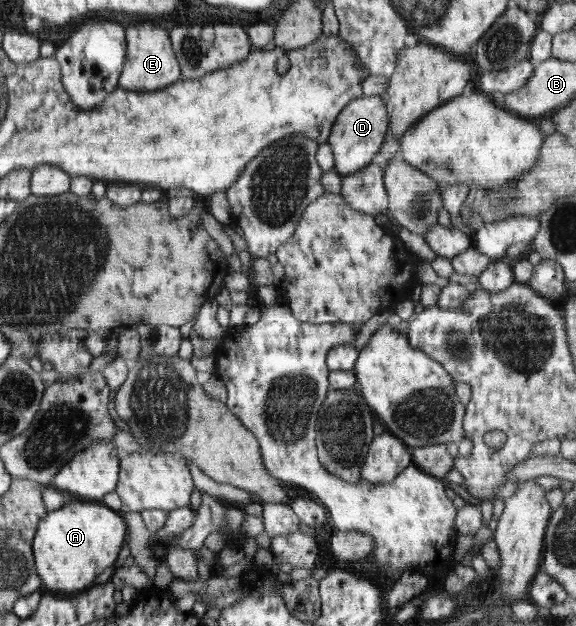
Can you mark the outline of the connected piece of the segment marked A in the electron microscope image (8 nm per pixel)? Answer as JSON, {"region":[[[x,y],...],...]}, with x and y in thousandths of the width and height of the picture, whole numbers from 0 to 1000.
{"region":[[[120,799],[104,813],[83,818],[64,839],[64,850],[56,866],[56,882],[64,919],[82,941],[111,946],[142,947],[165,935],[167,923],[188,906],[198,906],[207,890],[210,872],[222,856],[219,834],[207,818],[191,813],[177,802],[142,802]]]}

